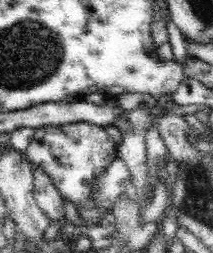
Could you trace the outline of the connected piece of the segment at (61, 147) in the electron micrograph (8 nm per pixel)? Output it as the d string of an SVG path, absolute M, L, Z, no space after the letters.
M78 122L74 124L60 124L57 126L44 126L44 128L37 128L34 132L34 138L31 140L30 146L28 146L25 152L28 162L33 166L33 168L39 168L41 172L45 172L45 175L48 177L48 180L51 181L52 186L56 189L56 192L59 192L59 195L62 197L64 202L71 202L74 205L74 208L78 211L80 208L83 210L92 210L96 203L94 203L94 184L98 182L98 178L104 174L108 165L117 157L117 143L114 142L112 137L108 135L105 127L98 126L90 123Z

